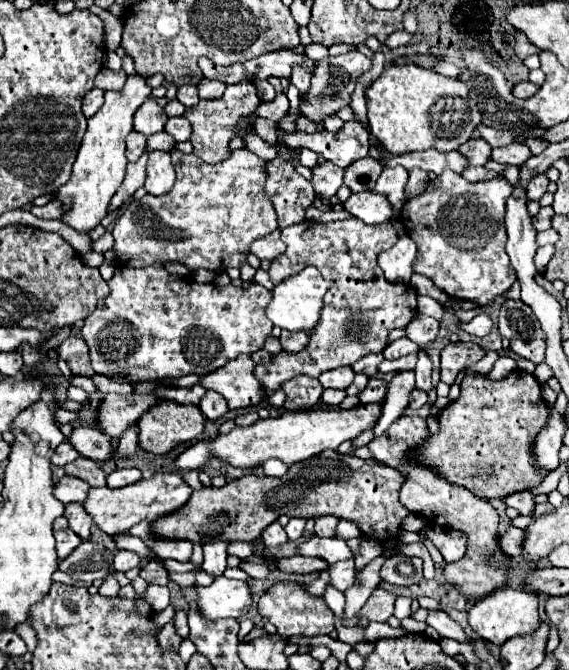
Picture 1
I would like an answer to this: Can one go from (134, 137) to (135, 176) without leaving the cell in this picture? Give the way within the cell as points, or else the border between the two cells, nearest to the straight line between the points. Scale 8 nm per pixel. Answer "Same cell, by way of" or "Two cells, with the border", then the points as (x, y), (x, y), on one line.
Two cells, with the border (128, 162), (138, 161), (139, 157), (141, 157), (141, 155), (144, 153), (144, 150), (146, 150)

